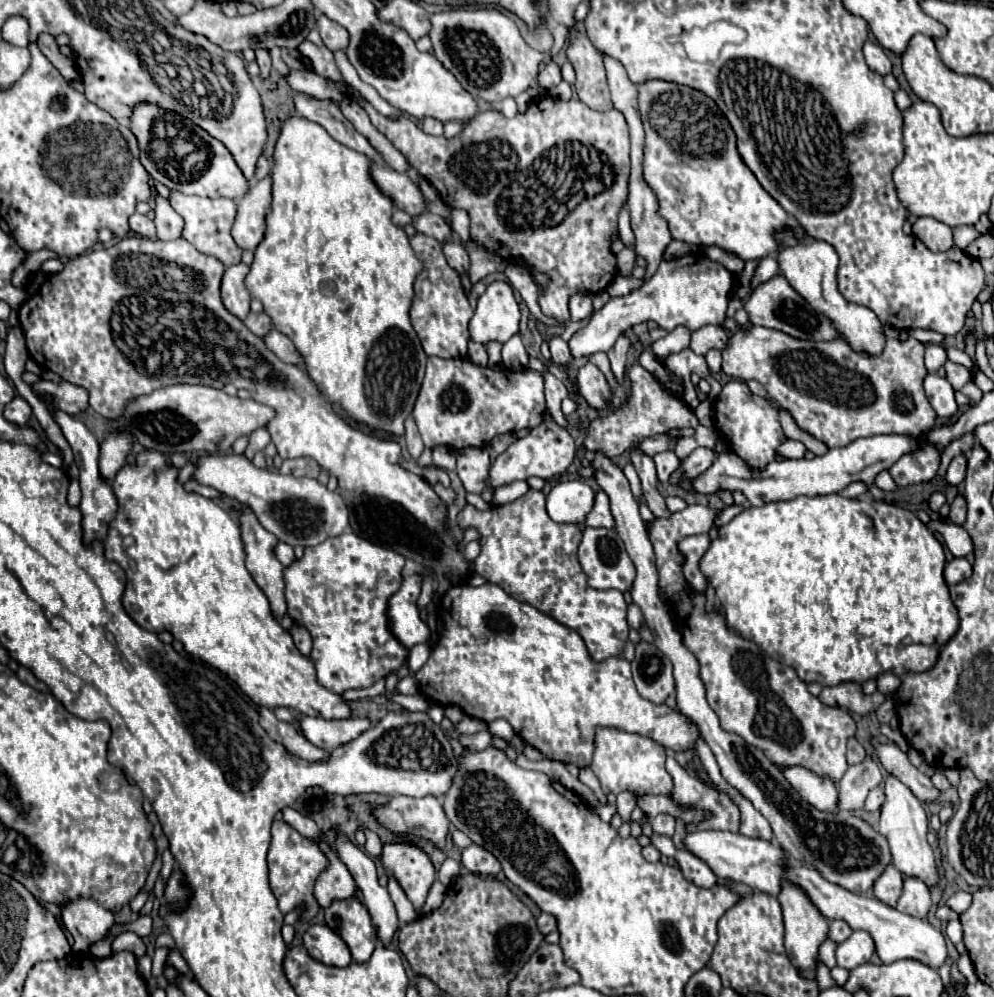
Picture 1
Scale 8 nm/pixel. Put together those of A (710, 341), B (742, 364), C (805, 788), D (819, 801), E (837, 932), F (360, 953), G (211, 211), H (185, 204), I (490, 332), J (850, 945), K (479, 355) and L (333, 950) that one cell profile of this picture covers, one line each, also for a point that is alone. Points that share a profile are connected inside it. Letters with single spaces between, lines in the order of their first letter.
A
B
C D
E
F
G H
I
J
K
L

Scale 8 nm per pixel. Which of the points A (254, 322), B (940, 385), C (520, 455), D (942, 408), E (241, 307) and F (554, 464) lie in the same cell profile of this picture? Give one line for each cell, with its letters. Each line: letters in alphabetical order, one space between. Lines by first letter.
A
B D
C F
E

